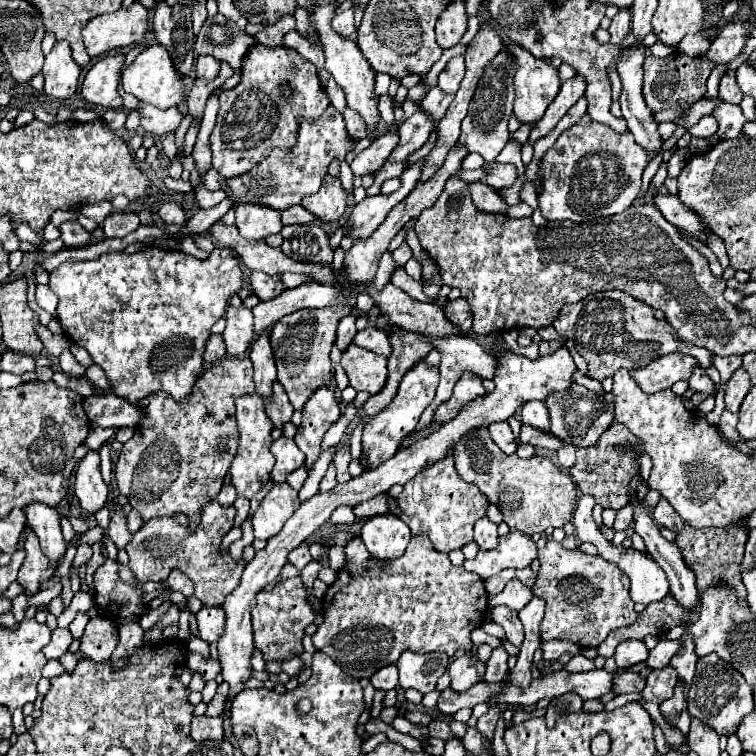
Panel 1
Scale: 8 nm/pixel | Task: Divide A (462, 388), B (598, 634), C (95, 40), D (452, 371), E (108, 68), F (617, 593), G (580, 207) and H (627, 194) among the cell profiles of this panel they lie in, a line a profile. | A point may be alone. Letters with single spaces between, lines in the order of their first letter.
A
B F
C
D
E
G H

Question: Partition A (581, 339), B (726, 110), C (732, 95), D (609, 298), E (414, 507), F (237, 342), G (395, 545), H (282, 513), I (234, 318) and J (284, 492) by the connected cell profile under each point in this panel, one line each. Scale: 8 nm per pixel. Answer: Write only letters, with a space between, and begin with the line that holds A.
A D
B
C
E
F I
G
H J

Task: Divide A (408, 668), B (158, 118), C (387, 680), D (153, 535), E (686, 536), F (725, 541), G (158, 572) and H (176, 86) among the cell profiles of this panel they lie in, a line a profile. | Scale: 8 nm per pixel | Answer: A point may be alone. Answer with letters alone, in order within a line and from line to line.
A
B
C
D G
E F
H

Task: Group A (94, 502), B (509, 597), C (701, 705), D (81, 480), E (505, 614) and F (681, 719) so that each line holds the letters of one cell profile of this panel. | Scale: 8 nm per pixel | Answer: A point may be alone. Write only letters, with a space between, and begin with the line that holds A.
A D
B
C
E
F

